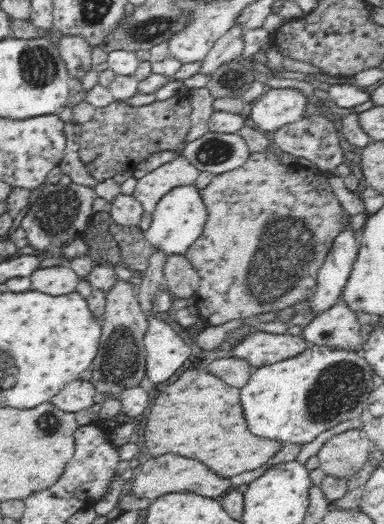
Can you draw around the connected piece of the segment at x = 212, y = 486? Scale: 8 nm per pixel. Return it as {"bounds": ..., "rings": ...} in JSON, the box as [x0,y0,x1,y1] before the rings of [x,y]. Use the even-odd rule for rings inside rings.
{"bounds":[130,454,230,499],"rings":[[[174,454],[151,457],[138,466],[134,474],[134,482],[131,484],[130,494],[137,499],[158,499],[160,496],[170,493],[196,493],[211,499],[219,499],[230,490],[230,481],[227,478],[216,476],[210,468],[196,460],[188,460]]]}

